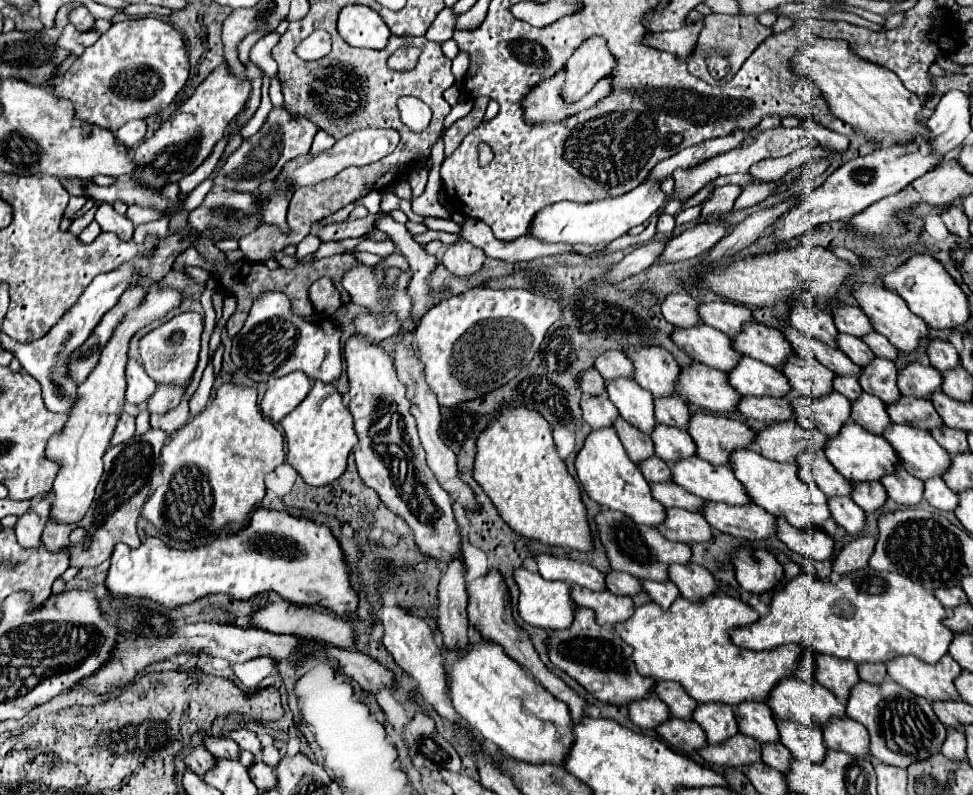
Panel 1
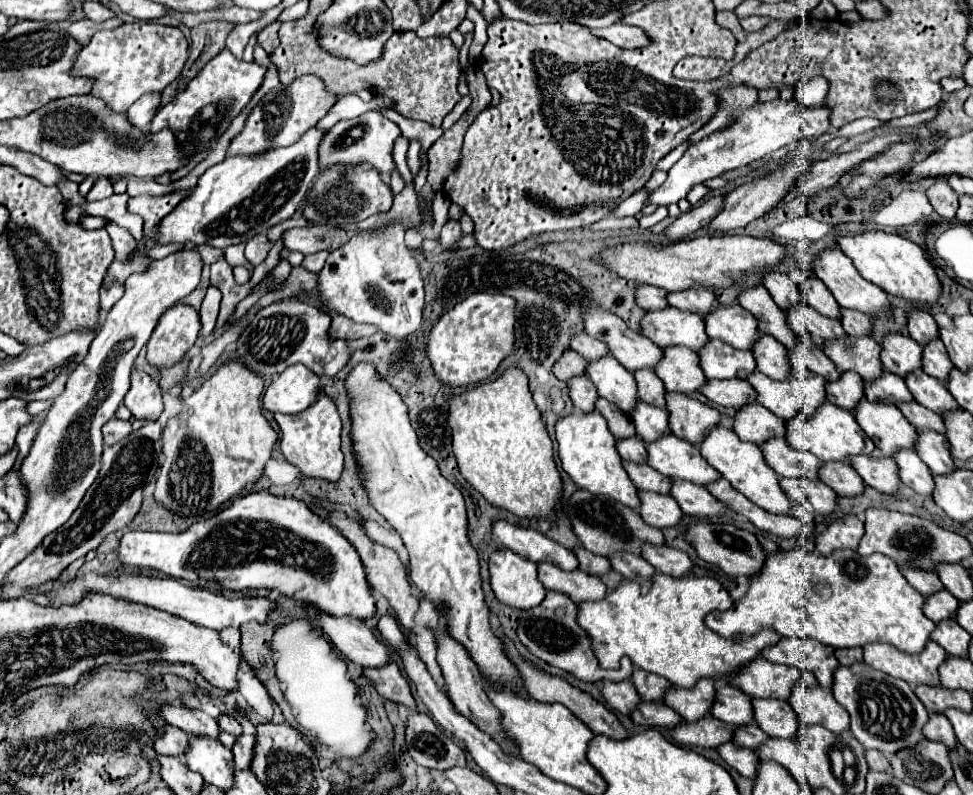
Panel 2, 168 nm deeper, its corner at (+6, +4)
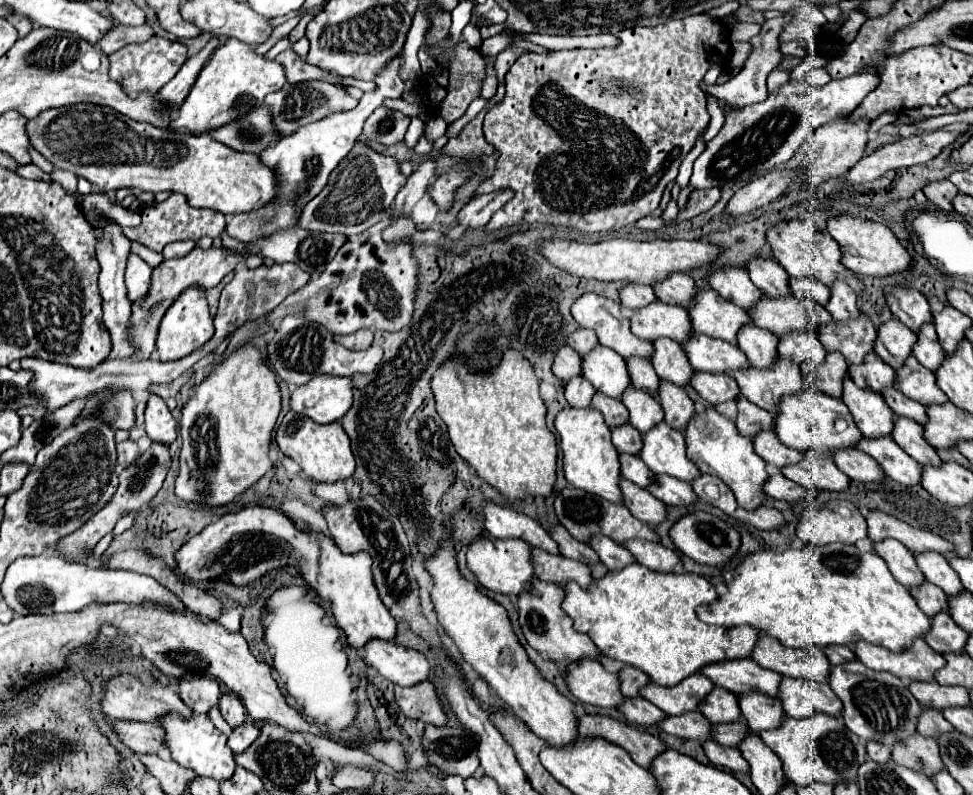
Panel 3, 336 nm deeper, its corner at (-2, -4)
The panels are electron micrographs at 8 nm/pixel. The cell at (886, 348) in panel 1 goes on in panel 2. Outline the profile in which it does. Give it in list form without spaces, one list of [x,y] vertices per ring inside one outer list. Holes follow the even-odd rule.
[[[840,307],[840,323],[848,335],[870,335],[872,323],[868,315],[858,315],[858,311],[848,311],[846,307]]]

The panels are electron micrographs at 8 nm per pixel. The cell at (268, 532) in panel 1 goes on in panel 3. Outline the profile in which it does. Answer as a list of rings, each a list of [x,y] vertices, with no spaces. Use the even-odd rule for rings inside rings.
[[[248,505],[238,513],[230,513],[220,517],[216,523],[210,523],[202,533],[192,537],[188,543],[184,543],[176,553],[174,553],[180,577],[186,577],[190,583],[198,581],[228,581],[236,587],[250,585],[264,577],[266,573],[278,571],[278,569],[298,569],[298,573],[304,577],[308,587],[318,593],[318,597],[332,607],[332,615],[336,625],[346,633],[346,641],[354,647],[360,649],[370,637],[380,637],[380,639],[394,639],[396,633],[396,621],[390,615],[390,611],[384,607],[384,603],[378,597],[374,579],[372,579],[372,557],[366,551],[358,551],[352,555],[342,553],[336,543],[332,543],[330,537],[324,533],[316,531],[302,531],[294,525],[290,517],[286,517],[280,509],[276,507],[260,507],[260,505]]]

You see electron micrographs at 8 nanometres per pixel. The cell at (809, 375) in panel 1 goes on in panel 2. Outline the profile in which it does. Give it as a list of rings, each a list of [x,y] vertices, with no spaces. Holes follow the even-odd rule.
[[[760,333],[756,343],[754,343],[754,359],[756,359],[756,369],[772,379],[786,379],[790,371],[790,363],[786,359],[786,347],[772,339],[772,335]]]

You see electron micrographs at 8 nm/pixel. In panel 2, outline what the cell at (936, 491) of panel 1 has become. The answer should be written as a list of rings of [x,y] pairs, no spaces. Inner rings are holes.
[[[896,451],[892,459],[898,465],[900,481],[908,487],[912,487],[920,495],[932,495],[934,481],[928,465],[916,455],[916,451]]]

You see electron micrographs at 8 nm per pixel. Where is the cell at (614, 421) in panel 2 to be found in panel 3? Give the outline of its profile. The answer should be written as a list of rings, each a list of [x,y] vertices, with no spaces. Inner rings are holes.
[[[596,393],[594,399],[592,399],[592,407],[598,409],[598,411],[602,411],[604,419],[606,419],[606,425],[608,425],[610,429],[628,423],[628,409],[626,409],[624,403],[618,401],[618,399],[608,399],[606,395]]]

